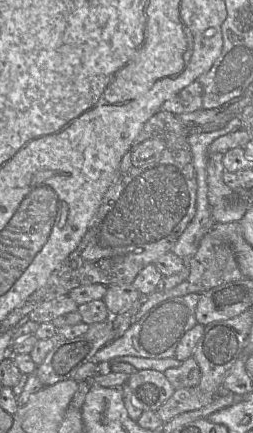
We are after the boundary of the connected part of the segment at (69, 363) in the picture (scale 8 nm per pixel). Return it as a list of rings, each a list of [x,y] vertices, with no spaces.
[[[111,319],[89,325],[81,336],[55,340],[53,349],[44,362],[37,366],[35,375],[44,386],[73,379],[86,363],[93,362],[98,351],[115,340]]]

